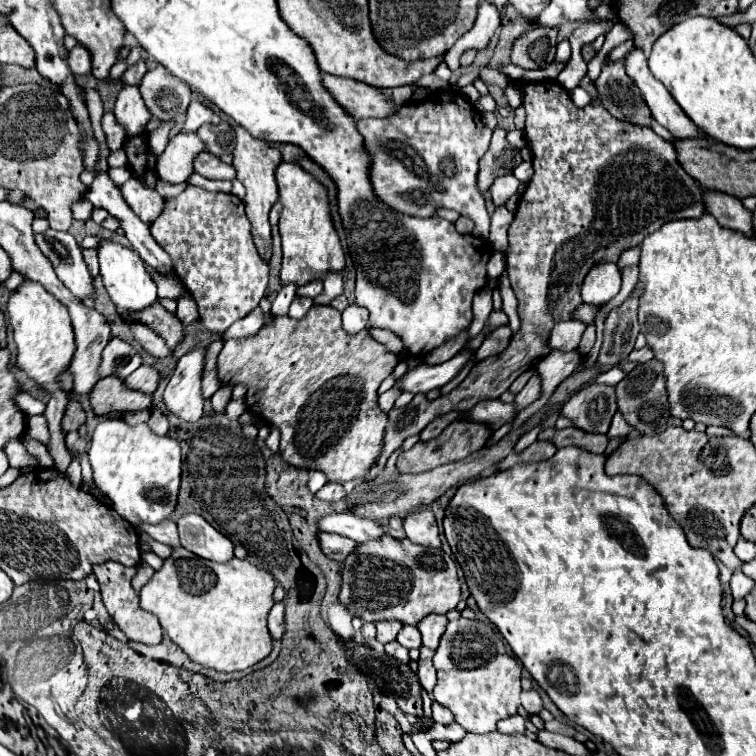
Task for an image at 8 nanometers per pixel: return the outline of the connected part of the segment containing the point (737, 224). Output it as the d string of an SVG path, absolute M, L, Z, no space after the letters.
M706 192L704 202L708 214L712 214L720 226L752 238L752 212L744 208L738 198L724 192Z

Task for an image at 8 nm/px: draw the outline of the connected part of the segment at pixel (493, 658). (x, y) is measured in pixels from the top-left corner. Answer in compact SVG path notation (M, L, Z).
M452 620L434 654L438 682L434 700L448 706L460 726L474 734L496 730L498 720L516 714L520 706L522 664L508 654L498 630L482 620Z

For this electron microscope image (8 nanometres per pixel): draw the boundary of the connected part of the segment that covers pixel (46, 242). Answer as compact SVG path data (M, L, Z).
M46 230L46 234L36 236L36 244L44 252L44 256L52 262L56 276L64 282L64 286L78 298L94 298L94 280L88 272L88 266L82 258L82 248L68 232Z

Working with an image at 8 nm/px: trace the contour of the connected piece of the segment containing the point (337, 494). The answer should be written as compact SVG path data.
M326 484L316 492L316 498L326 500L326 502L334 502L334 500L342 500L346 496L342 484Z

